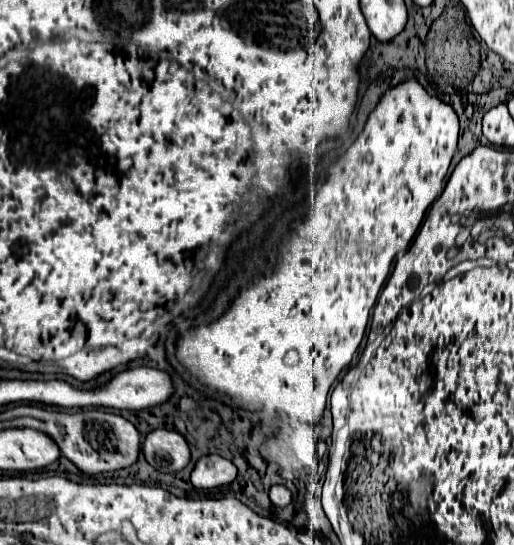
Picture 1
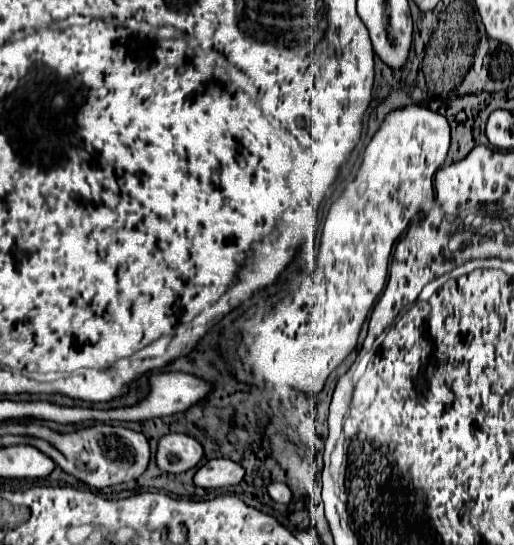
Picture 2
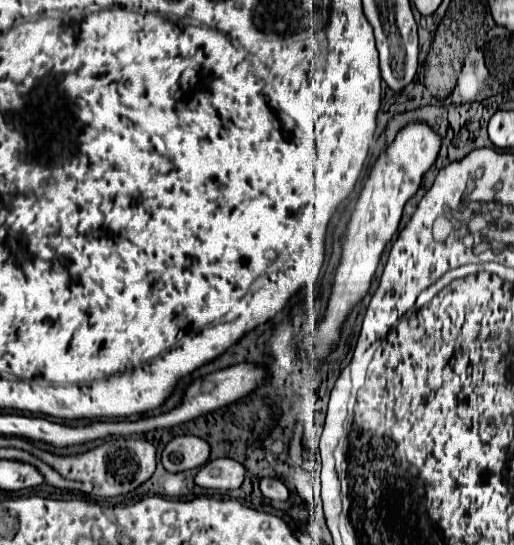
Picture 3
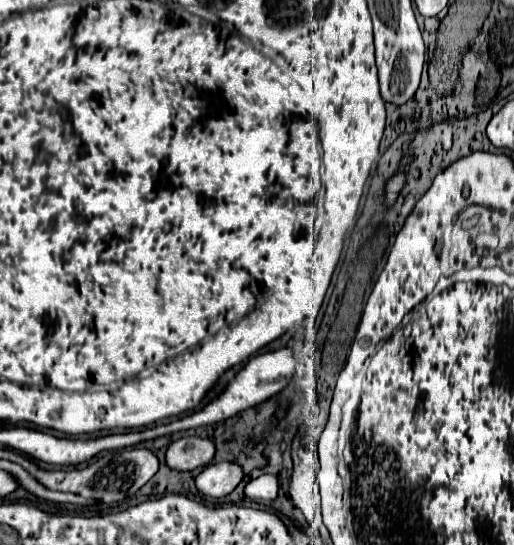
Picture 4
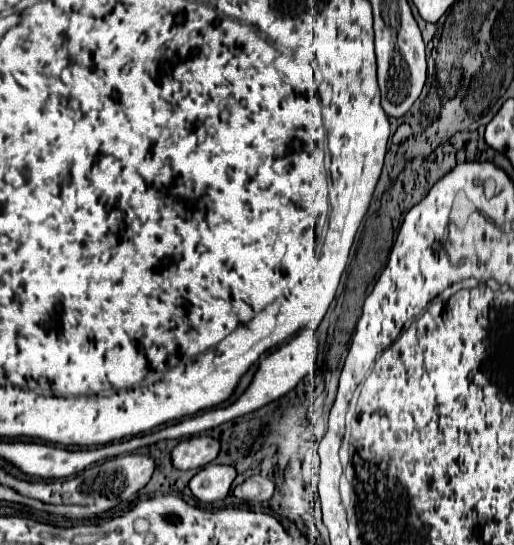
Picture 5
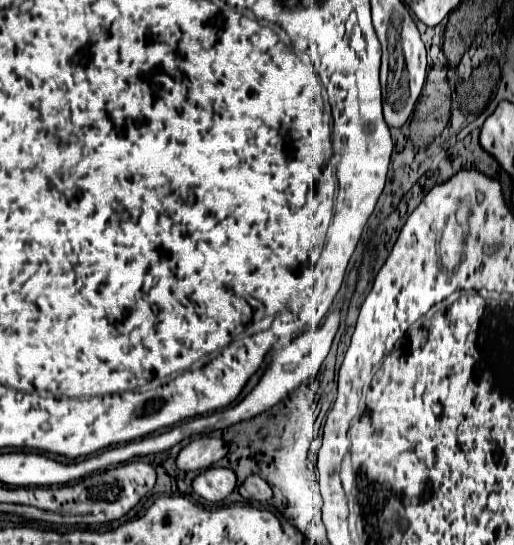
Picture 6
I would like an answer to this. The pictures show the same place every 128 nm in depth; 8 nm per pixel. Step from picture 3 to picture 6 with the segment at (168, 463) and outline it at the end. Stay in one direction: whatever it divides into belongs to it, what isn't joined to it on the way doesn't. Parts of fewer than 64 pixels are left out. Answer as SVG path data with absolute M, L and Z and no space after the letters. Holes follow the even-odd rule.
M200 436L190 440L190 444L180 450L176 464L180 470L202 470L216 464L226 454L228 454L228 444L222 438Z

